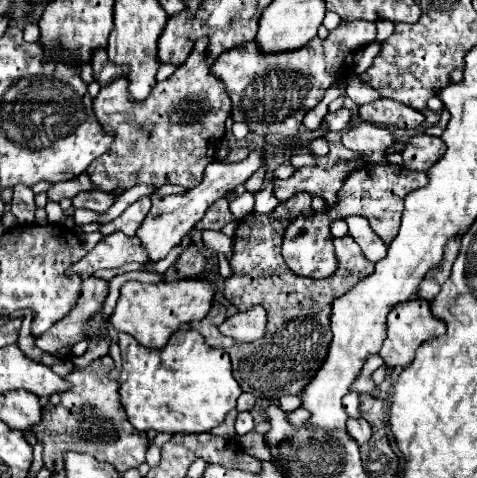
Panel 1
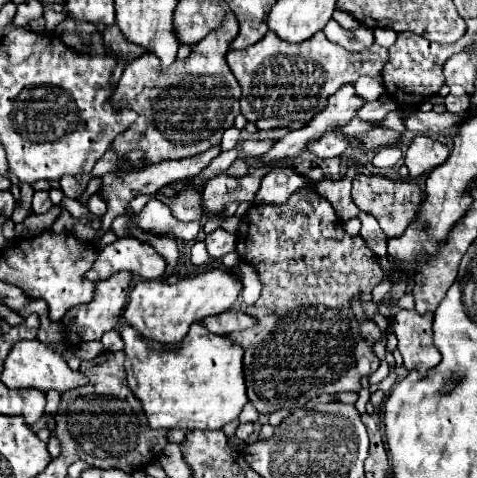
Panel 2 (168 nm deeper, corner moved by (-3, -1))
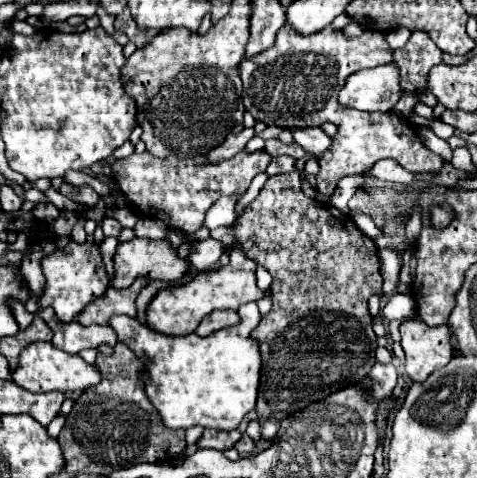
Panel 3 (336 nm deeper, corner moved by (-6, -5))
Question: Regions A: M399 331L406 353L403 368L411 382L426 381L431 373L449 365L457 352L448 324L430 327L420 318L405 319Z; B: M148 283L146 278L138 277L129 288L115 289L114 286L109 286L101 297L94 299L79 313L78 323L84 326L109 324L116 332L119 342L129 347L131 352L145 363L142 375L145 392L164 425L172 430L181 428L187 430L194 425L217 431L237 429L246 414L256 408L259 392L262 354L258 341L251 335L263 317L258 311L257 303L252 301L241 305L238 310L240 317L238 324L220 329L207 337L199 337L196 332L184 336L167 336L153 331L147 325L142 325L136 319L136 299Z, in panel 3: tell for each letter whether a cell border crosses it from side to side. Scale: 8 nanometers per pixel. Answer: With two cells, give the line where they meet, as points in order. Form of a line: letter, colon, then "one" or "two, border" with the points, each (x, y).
A: one
B: two, border (135, 318), (126, 314), (114, 314), (108, 320), (109, 323)

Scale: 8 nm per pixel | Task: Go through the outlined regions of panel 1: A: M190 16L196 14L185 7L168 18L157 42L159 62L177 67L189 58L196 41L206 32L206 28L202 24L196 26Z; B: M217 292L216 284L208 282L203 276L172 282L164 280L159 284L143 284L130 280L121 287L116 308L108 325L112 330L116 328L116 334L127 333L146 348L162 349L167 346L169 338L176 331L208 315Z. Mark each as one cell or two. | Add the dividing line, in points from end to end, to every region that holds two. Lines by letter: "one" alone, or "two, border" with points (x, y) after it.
A: one
B: one

